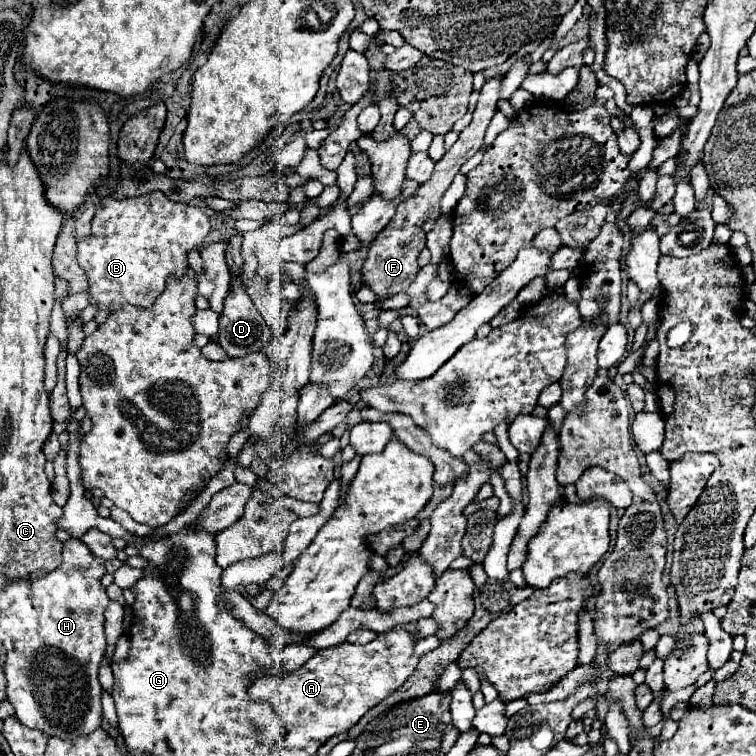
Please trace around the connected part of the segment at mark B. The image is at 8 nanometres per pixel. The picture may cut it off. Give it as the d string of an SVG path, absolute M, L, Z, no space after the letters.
M162 192L136 198L102 198L92 220L92 236L78 244L78 262L90 278L90 302L110 312L124 304L148 308L164 290L166 278L186 272L186 254L202 246L210 220L202 208L172 202Z

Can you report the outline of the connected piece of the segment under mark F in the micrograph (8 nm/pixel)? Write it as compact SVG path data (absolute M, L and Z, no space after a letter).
M490 78L482 90L480 90L480 98L474 110L474 120L470 122L470 126L466 130L462 130L458 142L446 152L446 156L436 164L432 176L428 182L424 182L410 198L406 198L406 202L398 204L398 210L394 214L394 218L390 220L390 224L386 226L386 230L382 230L378 234L378 238L372 242L368 256L364 258L364 264L360 268L362 274L362 284L368 284L370 290L378 296L378 298L388 298L394 296L398 292L404 292L412 280L416 278L420 266L418 266L418 254L424 250L426 246L426 234L432 230L434 222L440 218L440 198L442 194L448 190L450 182L454 180L454 176L460 172L460 166L472 158L484 140L486 128L496 112L496 102L500 96L500 86L502 80L500 78Z

